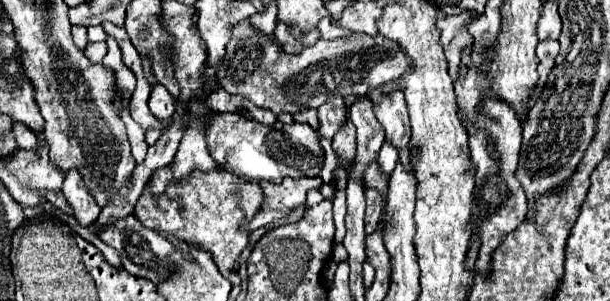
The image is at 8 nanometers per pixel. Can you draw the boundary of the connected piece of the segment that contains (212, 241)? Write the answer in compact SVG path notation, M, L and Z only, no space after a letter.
M225 170L201 174L195 172L179 184L167 186L165 194L153 198L149 186L143 190L135 214L147 226L163 236L177 238L189 246L197 246L211 254L217 270L231 284L241 284L239 254L249 242L249 232L243 228L263 208L263 190L257 182L245 182Z

